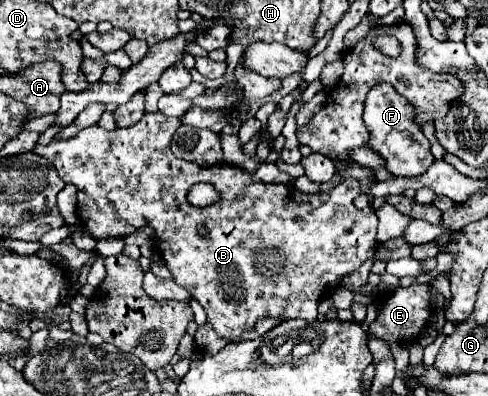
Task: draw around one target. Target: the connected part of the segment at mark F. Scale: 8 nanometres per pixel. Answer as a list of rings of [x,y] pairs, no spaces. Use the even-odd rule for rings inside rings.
[[[380,82],[376,84],[368,94],[364,102],[364,122],[370,130],[370,148],[380,152],[386,158],[386,170],[394,176],[420,176],[428,170],[428,166],[434,162],[434,156],[430,154],[430,142],[424,136],[424,132],[412,124],[414,110],[412,104],[390,84]]]

